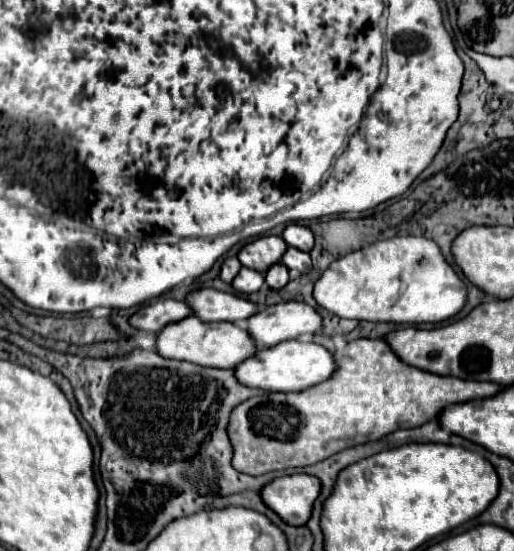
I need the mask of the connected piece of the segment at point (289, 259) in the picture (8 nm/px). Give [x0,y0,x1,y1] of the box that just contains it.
[281,247,311,273]

